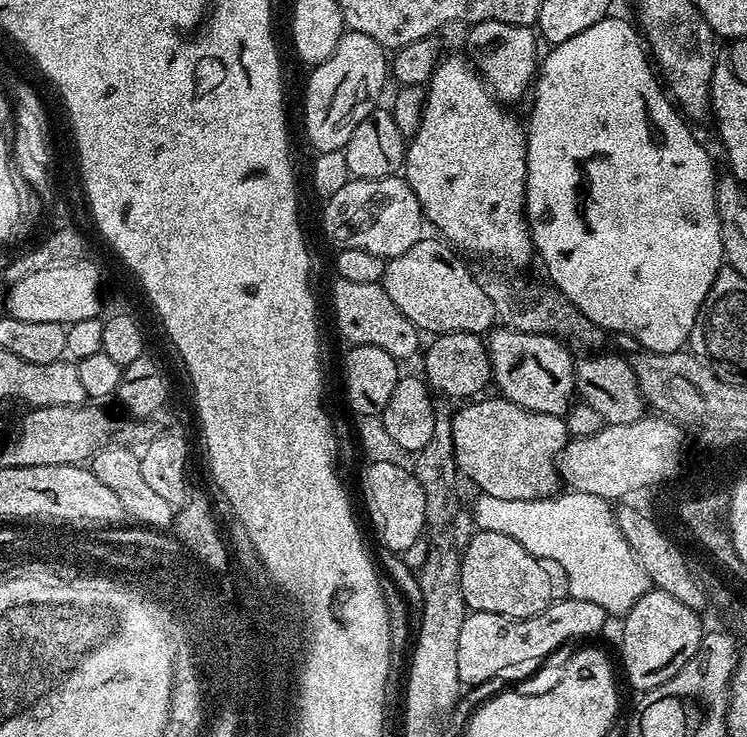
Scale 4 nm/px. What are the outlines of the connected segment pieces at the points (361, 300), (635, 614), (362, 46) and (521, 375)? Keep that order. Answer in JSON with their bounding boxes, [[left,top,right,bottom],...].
[[332,279,422,362],[620,588,706,693],[304,30,390,153],[487,326,576,416]]

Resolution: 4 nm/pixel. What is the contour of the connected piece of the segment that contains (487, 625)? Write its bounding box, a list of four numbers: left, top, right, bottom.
[458,599,606,685]

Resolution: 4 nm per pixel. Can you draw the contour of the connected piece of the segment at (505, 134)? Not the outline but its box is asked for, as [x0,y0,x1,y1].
[402,55,534,264]

